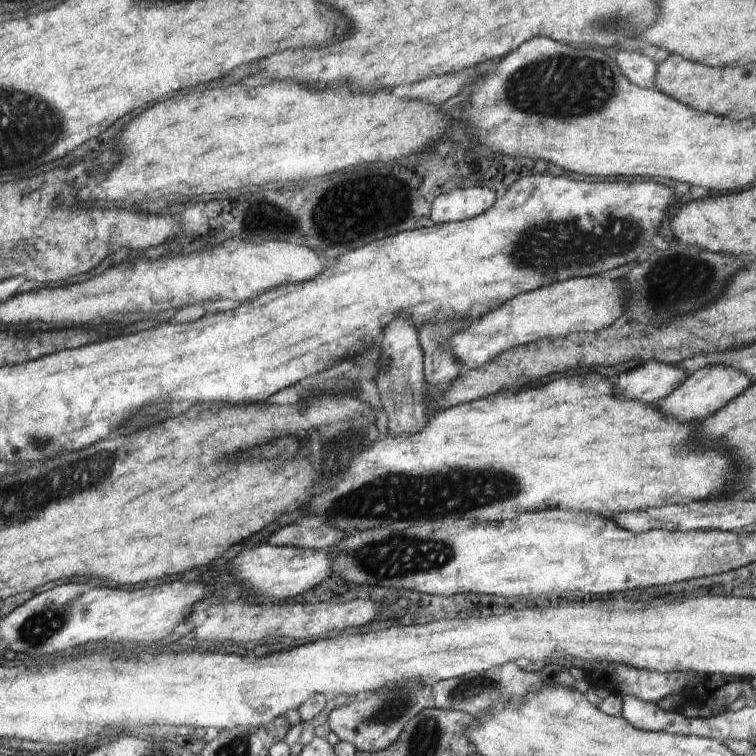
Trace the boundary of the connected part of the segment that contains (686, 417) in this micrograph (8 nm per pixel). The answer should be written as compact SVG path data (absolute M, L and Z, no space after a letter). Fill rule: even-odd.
M718 364L704 366L704 368L690 374L686 382L680 388L676 388L670 396L652 403L652 406L658 406L658 410L664 416L674 418L676 422L688 422L688 424L690 422L701 422L719 411L725 404L730 404L732 400L738 398L752 385L752 380L742 370L734 370L734 368L718 366Z

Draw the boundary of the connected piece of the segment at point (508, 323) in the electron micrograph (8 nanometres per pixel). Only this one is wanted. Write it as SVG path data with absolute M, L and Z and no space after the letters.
M591 275L554 282L538 290L522 293L482 316L470 325L468 330L450 336L448 349L452 350L467 368L476 370L484 364L490 364L502 352L528 346L532 342L537 344L538 340L582 332L598 332L610 327L624 314L626 298L622 298L622 294L626 292L626 286L624 290L620 290L620 284L624 284L622 276L610 278Z

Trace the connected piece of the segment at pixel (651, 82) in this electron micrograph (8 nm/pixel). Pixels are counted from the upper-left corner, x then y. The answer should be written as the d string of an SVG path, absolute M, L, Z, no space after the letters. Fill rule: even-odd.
M640 49L637 50L616 50L614 62L620 67L624 76L646 89L656 89L656 71L658 64Z

